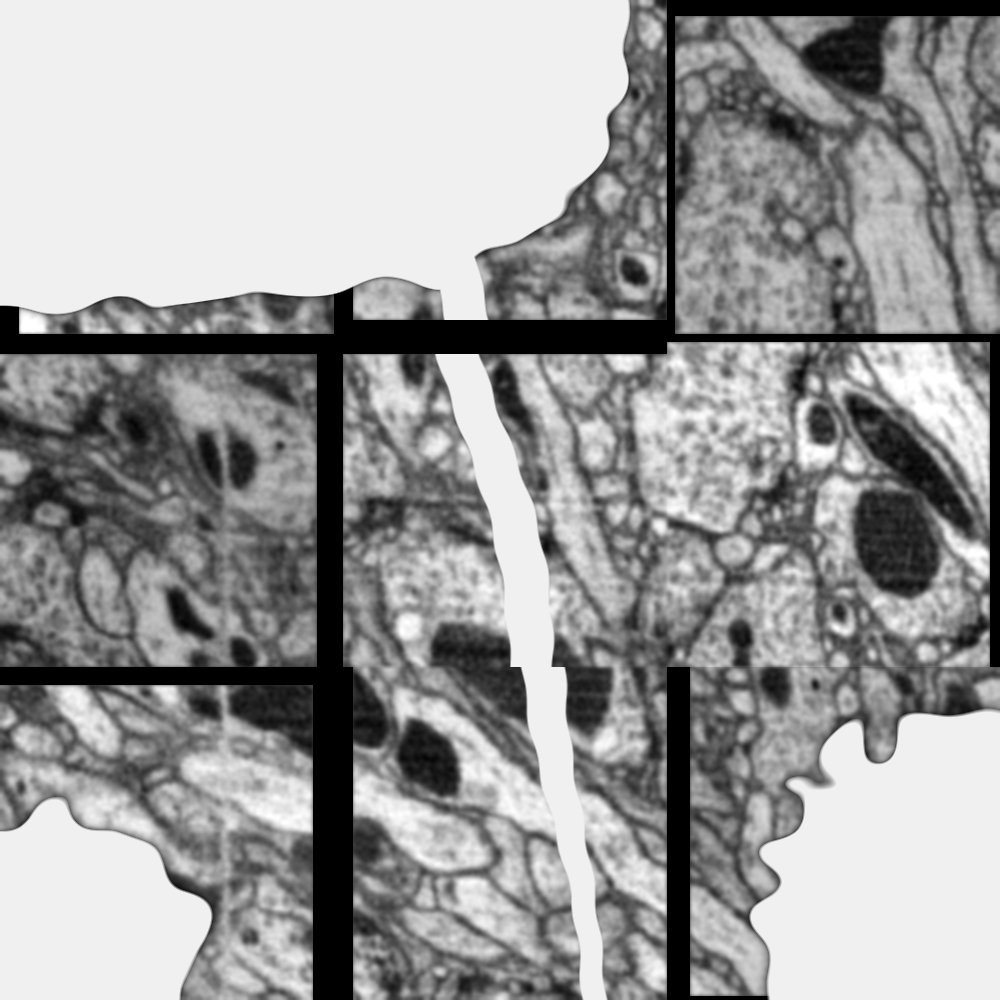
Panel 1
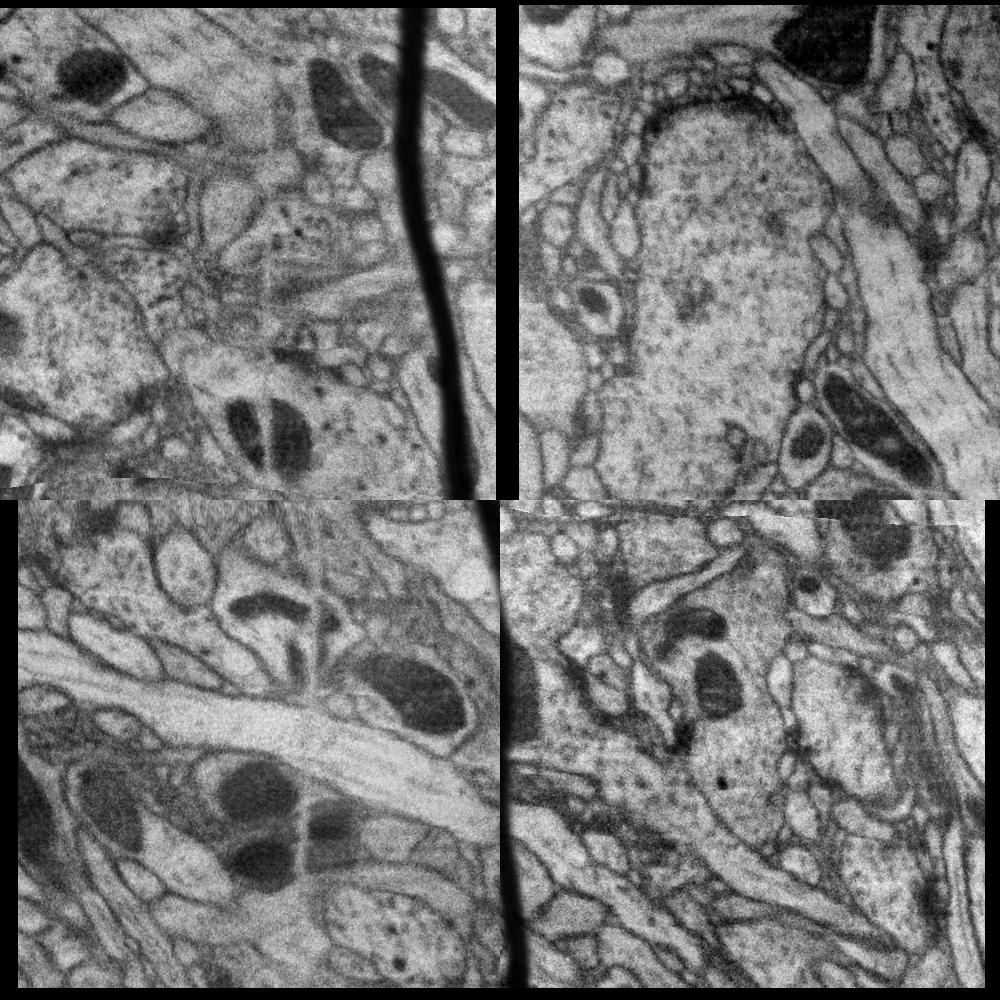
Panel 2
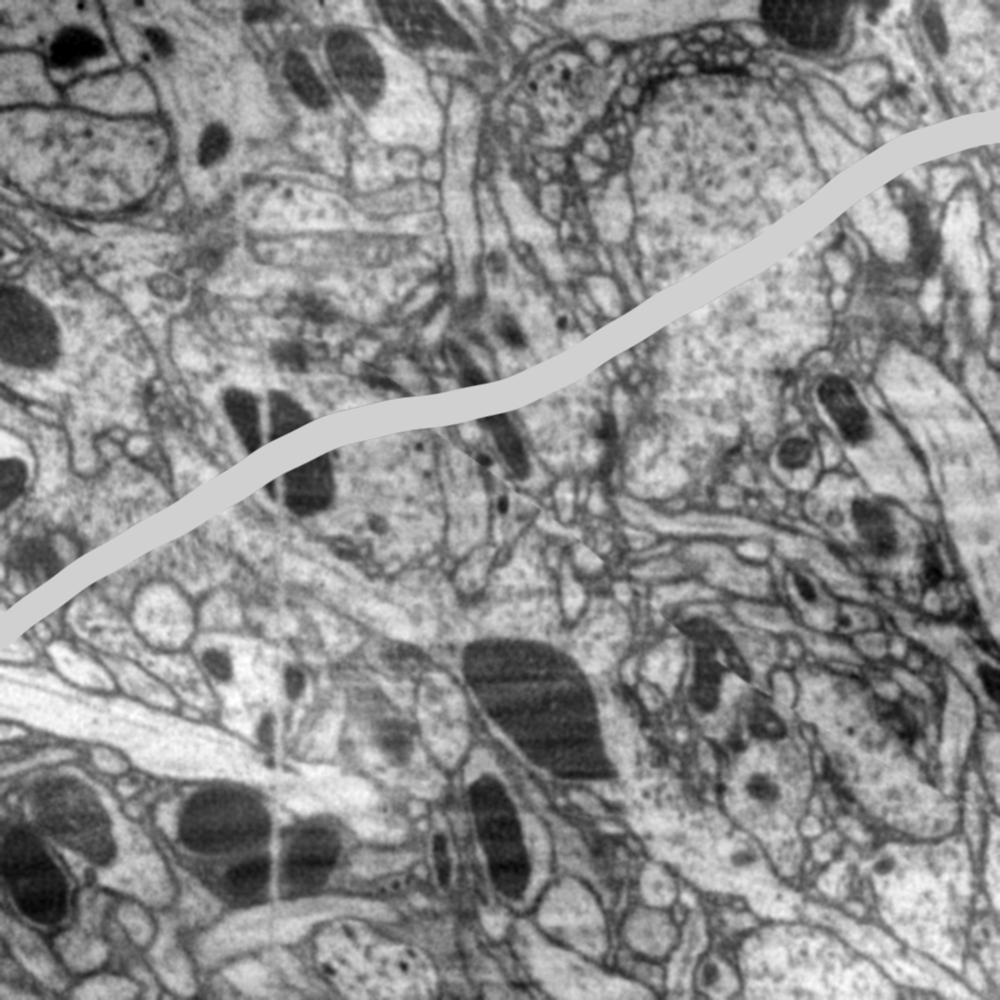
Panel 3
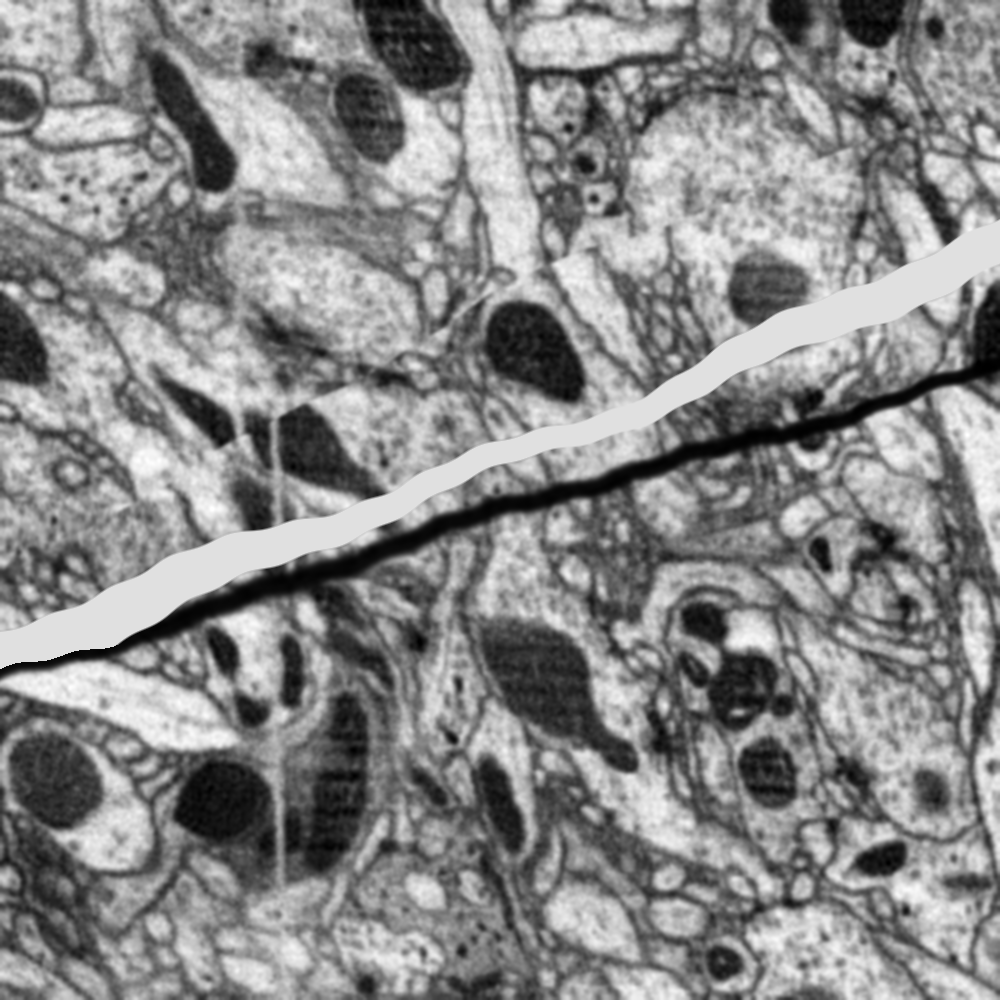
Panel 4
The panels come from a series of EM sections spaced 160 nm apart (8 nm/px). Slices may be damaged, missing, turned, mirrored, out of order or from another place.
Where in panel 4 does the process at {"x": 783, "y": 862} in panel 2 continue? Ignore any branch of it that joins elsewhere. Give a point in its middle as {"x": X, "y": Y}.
{"x": 941, "y": 893}

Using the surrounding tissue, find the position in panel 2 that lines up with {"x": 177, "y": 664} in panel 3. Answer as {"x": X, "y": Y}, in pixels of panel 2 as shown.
{"x": 202, "y": 628}

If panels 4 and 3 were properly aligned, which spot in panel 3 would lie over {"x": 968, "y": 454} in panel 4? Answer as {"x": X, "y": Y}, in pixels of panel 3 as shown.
{"x": 945, "y": 468}

